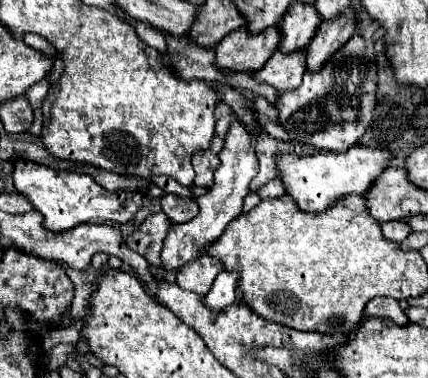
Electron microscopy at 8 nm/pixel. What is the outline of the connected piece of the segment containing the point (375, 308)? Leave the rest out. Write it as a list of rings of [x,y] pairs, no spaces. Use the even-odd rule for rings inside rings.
[[[385,297],[371,299],[371,301],[365,305],[365,315],[387,317],[387,319],[393,319],[397,325],[405,325],[405,323],[407,323],[407,315],[405,315],[403,309],[399,307],[397,299],[385,299]]]

